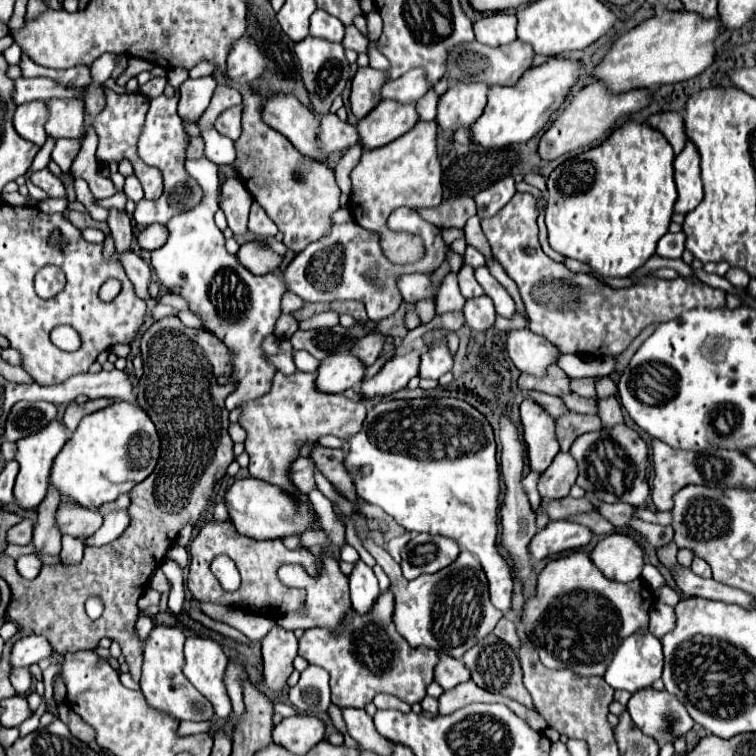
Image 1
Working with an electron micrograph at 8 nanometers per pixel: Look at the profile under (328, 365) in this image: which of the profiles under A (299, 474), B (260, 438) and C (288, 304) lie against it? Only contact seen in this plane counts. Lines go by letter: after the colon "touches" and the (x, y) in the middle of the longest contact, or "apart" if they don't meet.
A: apart
B: touches (323, 391)
C: apart

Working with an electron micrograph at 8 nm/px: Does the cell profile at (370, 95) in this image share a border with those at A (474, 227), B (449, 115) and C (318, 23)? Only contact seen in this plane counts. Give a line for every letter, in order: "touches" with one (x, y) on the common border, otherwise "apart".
A: apart
B: apart
C: apart

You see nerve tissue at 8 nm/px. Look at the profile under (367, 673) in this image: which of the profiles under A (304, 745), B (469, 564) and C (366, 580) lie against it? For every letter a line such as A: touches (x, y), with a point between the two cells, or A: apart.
A: apart
B: touches (402, 635)
C: touches (373, 607)

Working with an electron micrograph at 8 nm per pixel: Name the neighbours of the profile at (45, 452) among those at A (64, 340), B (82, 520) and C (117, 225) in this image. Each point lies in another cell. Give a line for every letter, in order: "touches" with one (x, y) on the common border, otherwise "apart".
A: apart
B: apart
C: apart

